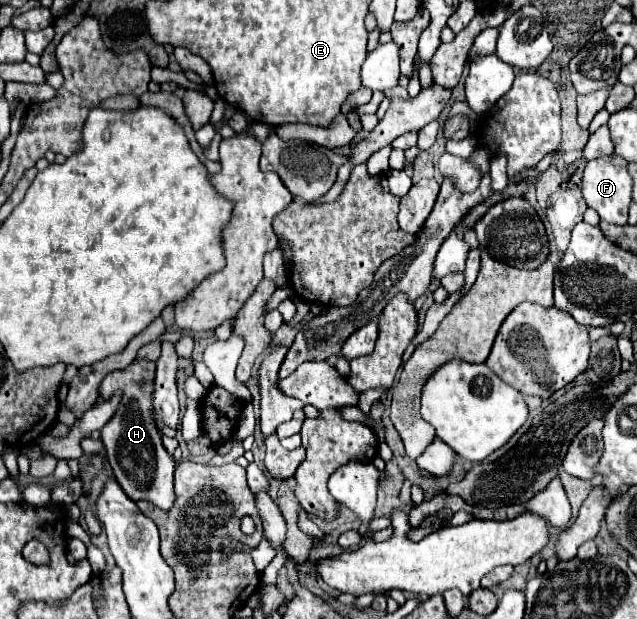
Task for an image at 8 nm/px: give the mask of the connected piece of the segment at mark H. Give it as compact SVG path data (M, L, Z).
M135 360L129 368L111 372L103 378L99 386L99 394L103 400L111 400L119 394L119 406L113 418L103 426L103 444L107 462L123 488L123 492L131 500L147 500L167 512L173 506L173 472L175 458L165 450L161 442L161 432L157 426L155 410L153 410L153 392L155 392L155 364L149 360Z

